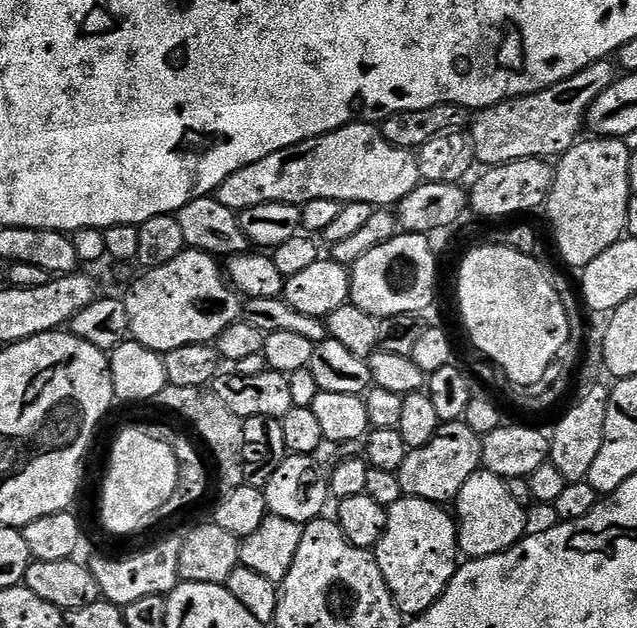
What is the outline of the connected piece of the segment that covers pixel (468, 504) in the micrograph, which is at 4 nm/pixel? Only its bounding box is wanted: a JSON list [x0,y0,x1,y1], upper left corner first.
[453,470,527,560]

